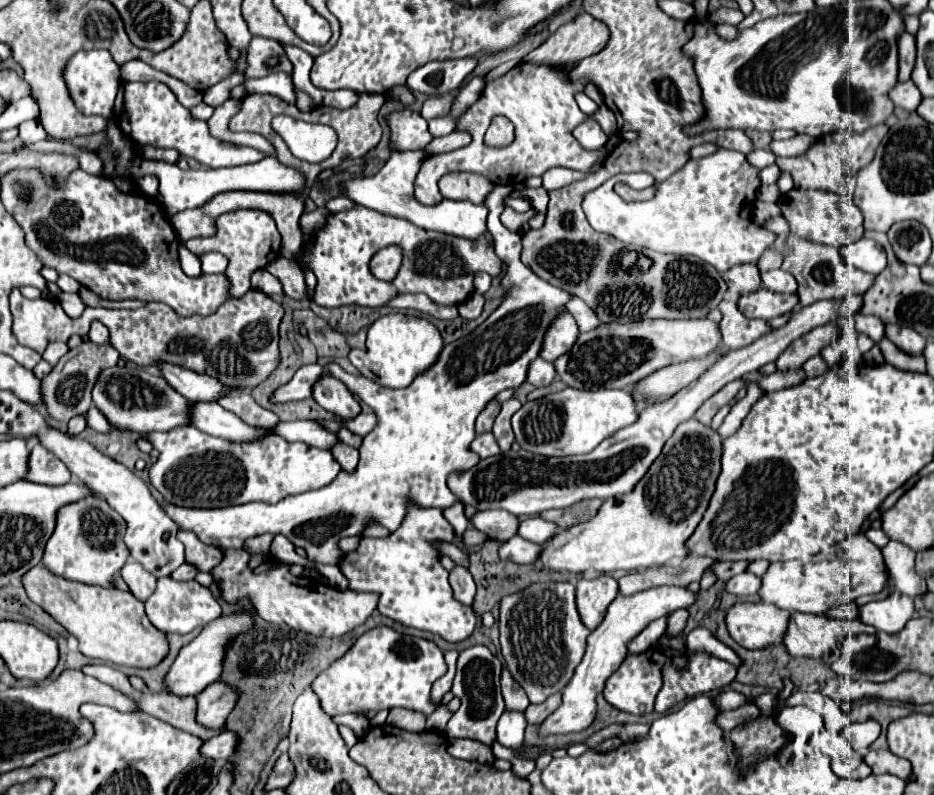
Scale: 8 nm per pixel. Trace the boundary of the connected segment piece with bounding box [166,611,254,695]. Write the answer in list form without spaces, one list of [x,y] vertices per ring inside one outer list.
[[[238,611],[238,613],[222,615],[216,621],[212,621],[210,625],[206,625],[202,629],[202,633],[194,641],[190,641],[186,647],[180,649],[180,653],[178,653],[178,657],[176,657],[176,661],[170,667],[168,677],[166,677],[168,691],[172,691],[176,695],[198,695],[212,681],[216,681],[222,675],[222,667],[224,667],[228,645],[240,633],[248,633],[248,631],[254,629],[254,621],[252,619],[254,619],[252,611]]]

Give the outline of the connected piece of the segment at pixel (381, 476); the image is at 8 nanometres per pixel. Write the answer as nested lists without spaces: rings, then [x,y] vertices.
[[[495,185],[494,189],[488,193],[485,205],[488,207],[488,231],[494,237],[494,249],[496,255],[502,259],[506,265],[506,273],[500,281],[502,289],[506,289],[506,295],[498,309],[480,325],[476,327],[470,335],[450,343],[444,347],[440,353],[436,365],[432,365],[432,371],[422,373],[412,381],[412,385],[404,389],[388,389],[382,385],[376,385],[374,381],[368,381],[366,377],[354,377],[348,375],[336,361],[330,361],[328,373],[332,373],[336,379],[340,379],[352,393],[356,393],[366,405],[374,409],[378,415],[378,425],[372,433],[368,433],[362,441],[360,447],[360,465],[356,467],[354,473],[344,473],[340,471],[338,477],[316,491],[300,493],[296,497],[286,497],[284,501],[276,505],[264,505],[264,503],[252,503],[252,505],[232,505],[232,507],[222,507],[222,509],[188,509],[188,507],[178,507],[172,503],[162,503],[162,509],[168,513],[170,519],[176,521],[176,525],[184,531],[192,531],[198,535],[198,539],[206,545],[222,547],[222,549],[242,549],[244,541],[248,537],[264,535],[264,533],[282,533],[286,535],[296,547],[306,549],[308,561],[310,563],[324,563],[324,565],[338,565],[340,559],[344,557],[342,549],[338,547],[338,541],[348,535],[360,535],[366,521],[374,519],[380,521],[390,533],[394,533],[406,513],[406,501],[412,499],[414,503],[422,507],[450,507],[458,499],[452,495],[452,491],[446,487],[446,477],[448,473],[456,469],[470,469],[476,465],[480,459],[476,453],[472,453],[470,443],[474,439],[474,421],[478,413],[504,389],[518,389],[528,375],[530,363],[540,355],[544,333],[550,329],[552,321],[566,311],[566,303],[572,299],[572,295],[564,289],[558,289],[540,277],[536,277],[522,261],[520,261],[520,233],[508,231],[500,223],[500,215],[504,210],[504,199],[513,191],[510,185]]]

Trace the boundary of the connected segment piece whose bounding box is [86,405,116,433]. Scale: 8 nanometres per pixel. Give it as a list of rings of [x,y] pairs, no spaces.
[[[92,405],[92,409],[88,409],[86,415],[88,415],[88,417],[86,417],[88,427],[92,427],[94,431],[98,431],[98,433],[110,433],[110,431],[116,431],[116,429],[112,427],[112,423],[108,423],[108,419],[104,417],[104,413],[100,413],[100,409],[96,409],[94,405]]]

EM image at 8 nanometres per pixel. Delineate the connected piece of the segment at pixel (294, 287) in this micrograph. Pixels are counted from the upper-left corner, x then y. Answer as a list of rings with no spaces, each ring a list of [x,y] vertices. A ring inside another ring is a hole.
[[[278,257],[276,261],[272,261],[268,267],[266,267],[274,277],[278,277],[282,281],[282,287],[284,287],[284,293],[290,297],[290,299],[296,299],[296,301],[302,301],[302,299],[309,299],[308,297],[308,285],[304,281],[304,273],[302,273],[302,267],[298,265],[298,261],[288,261],[284,257]]]

